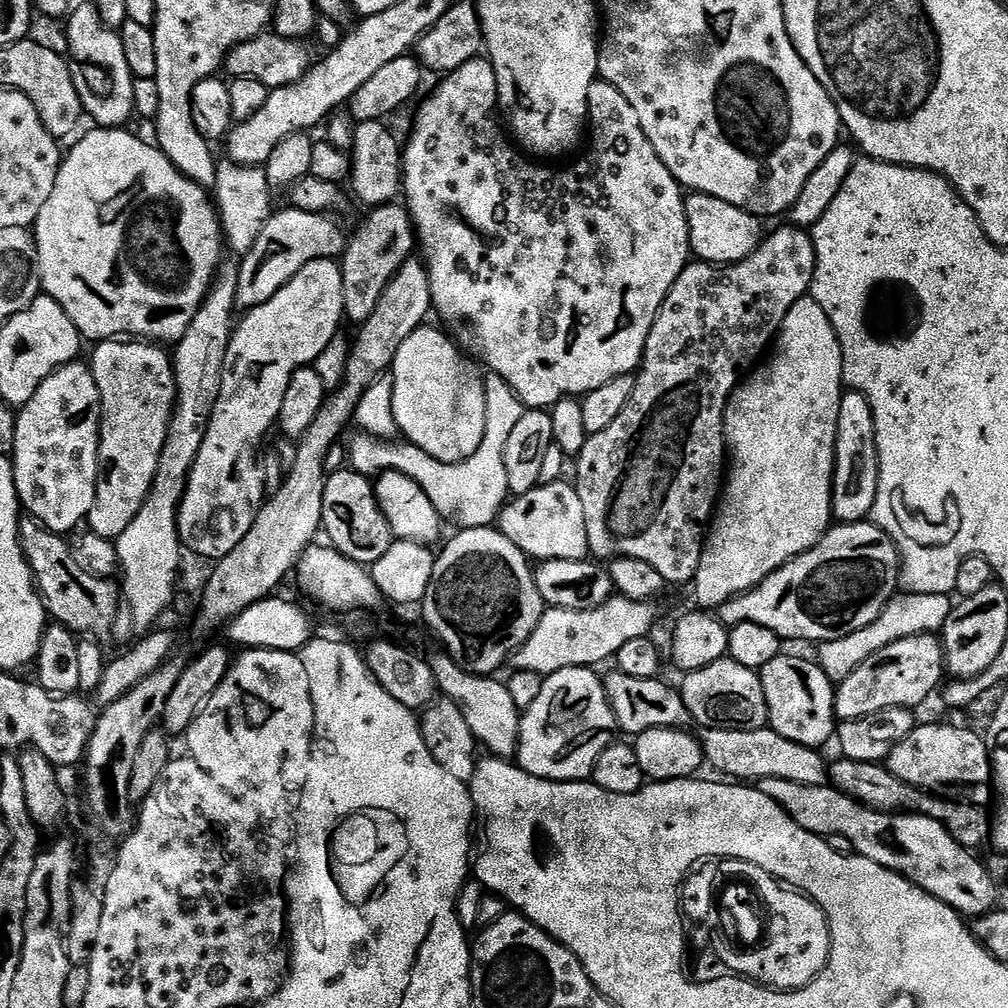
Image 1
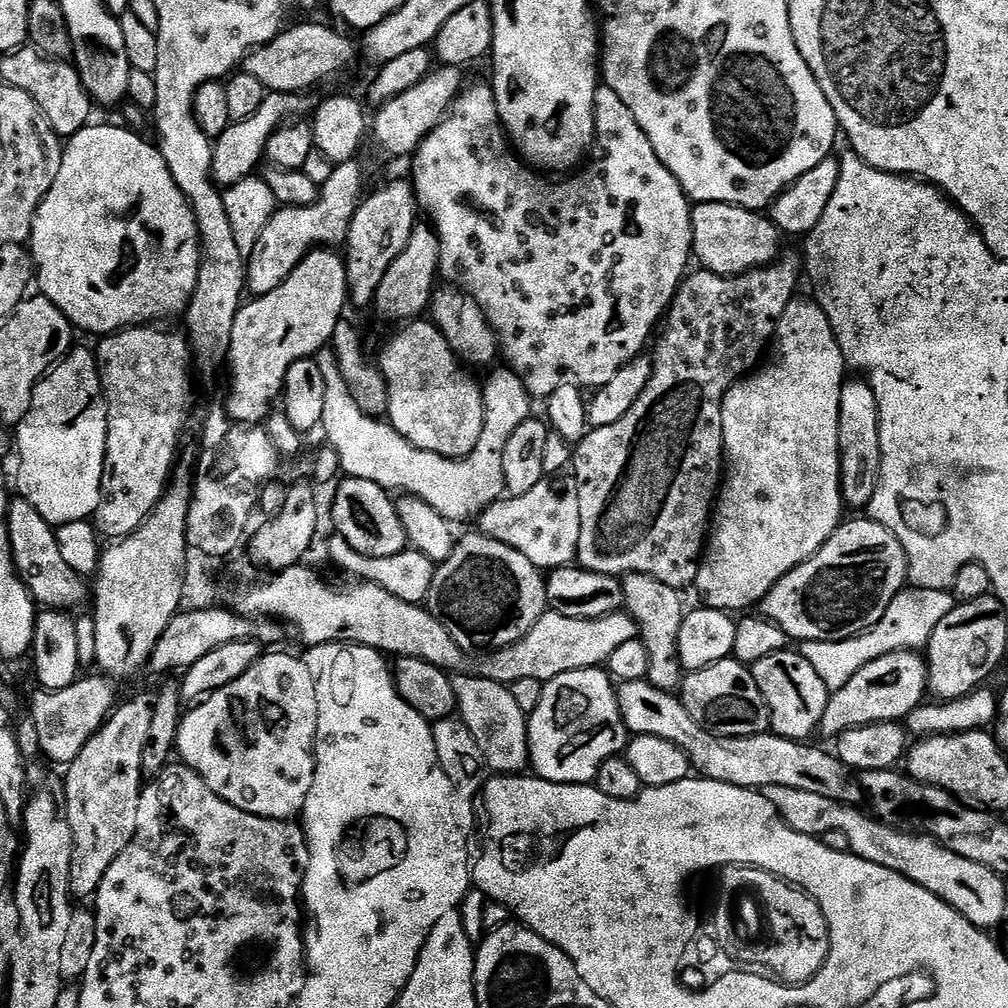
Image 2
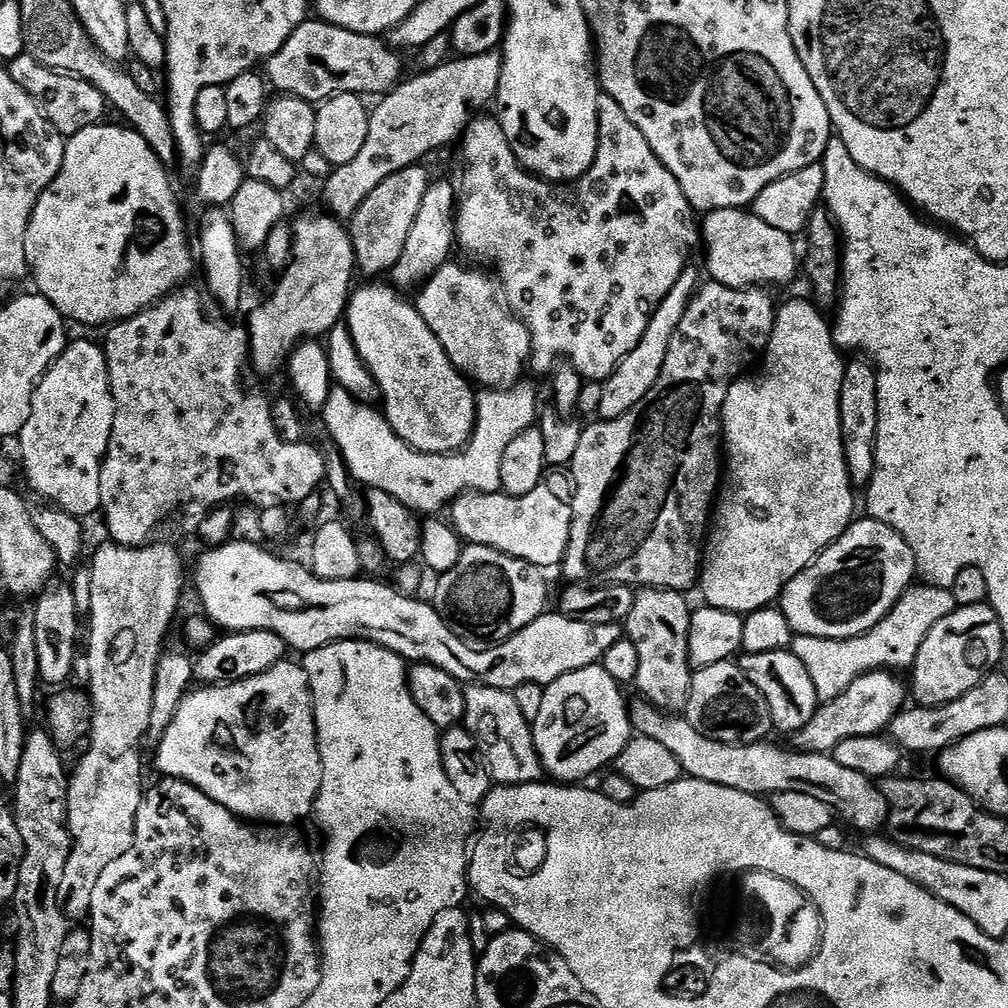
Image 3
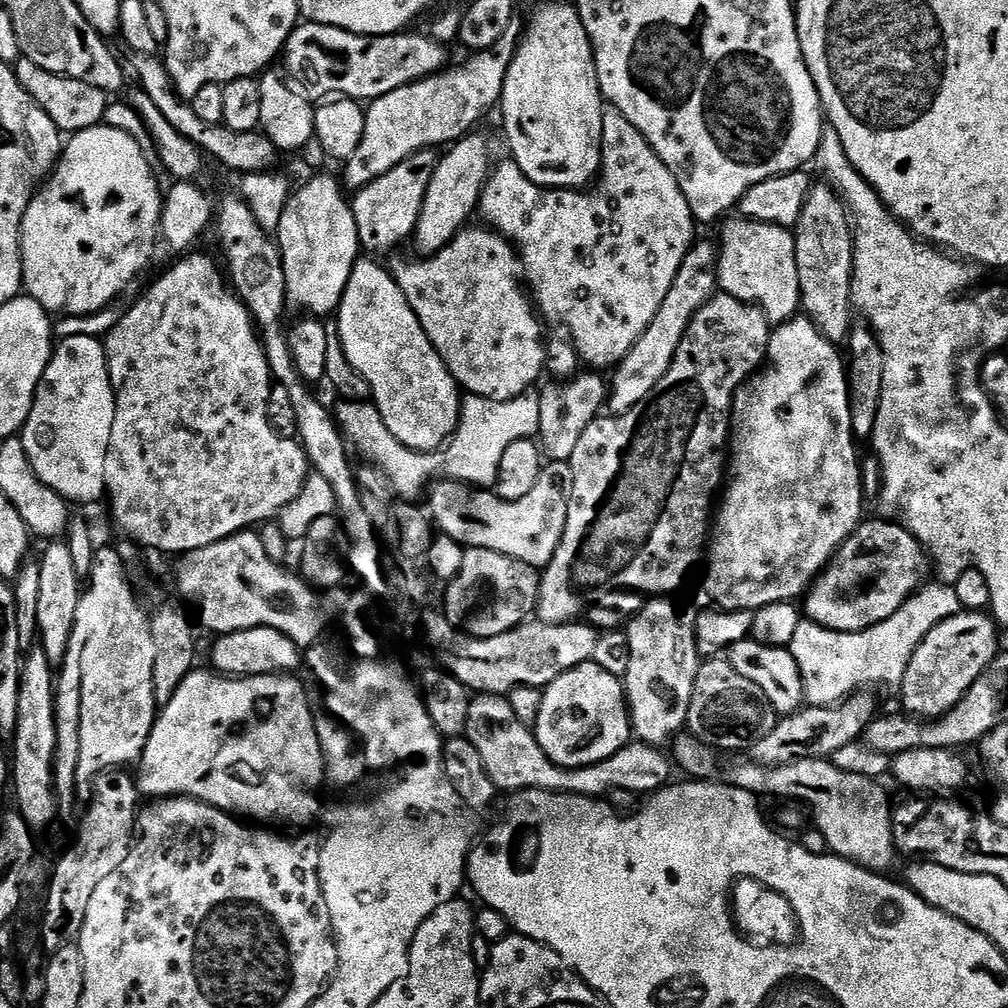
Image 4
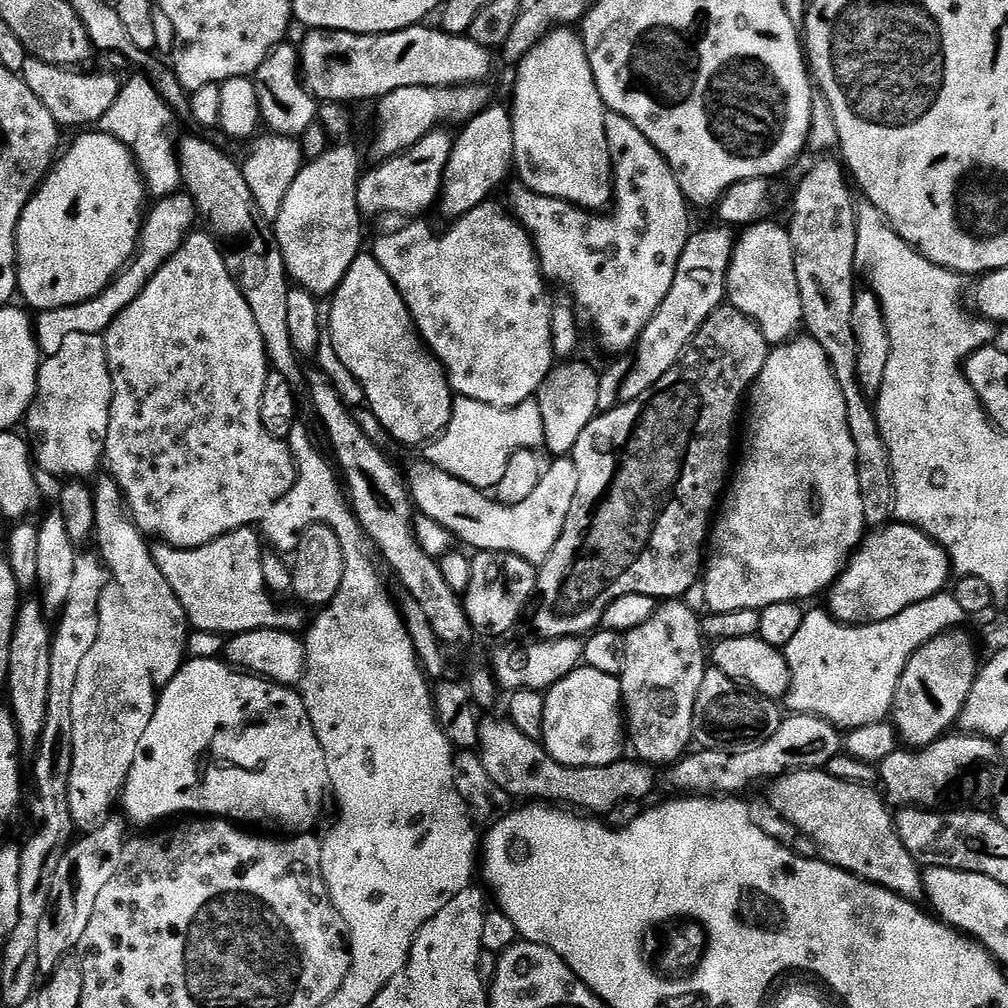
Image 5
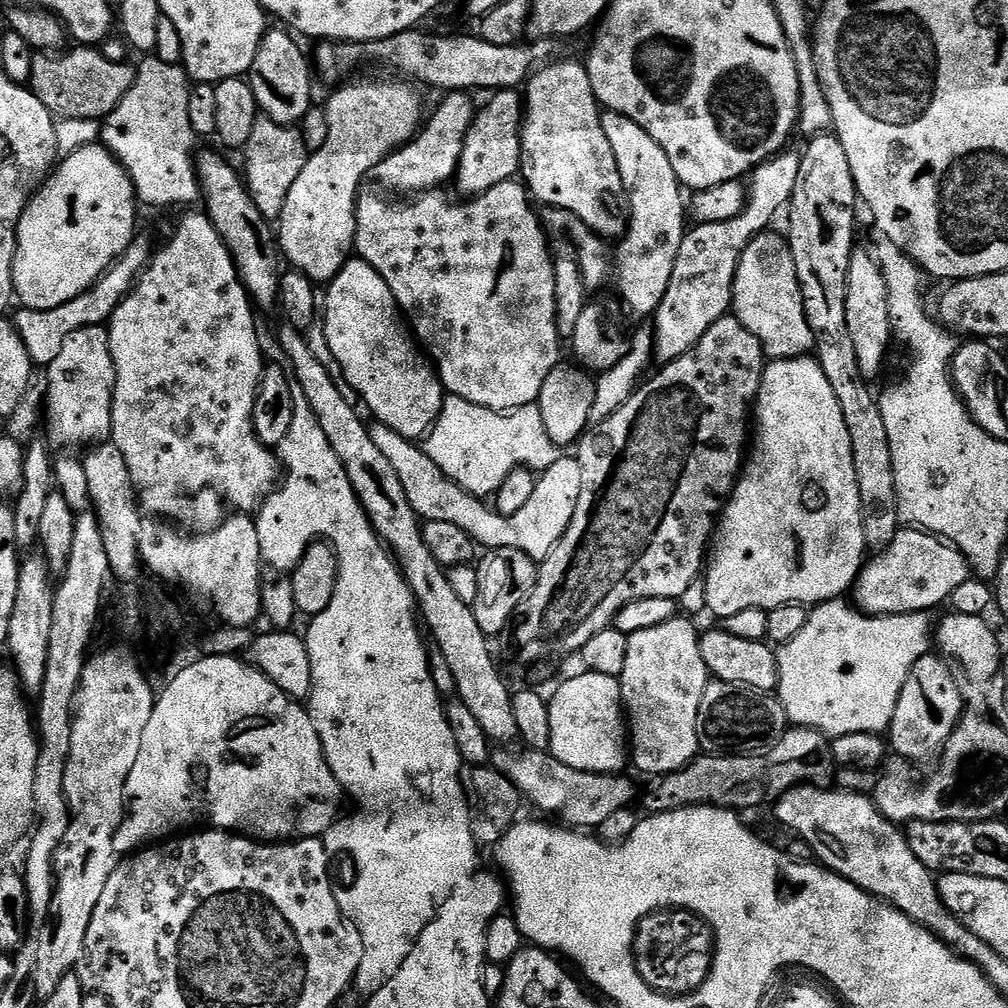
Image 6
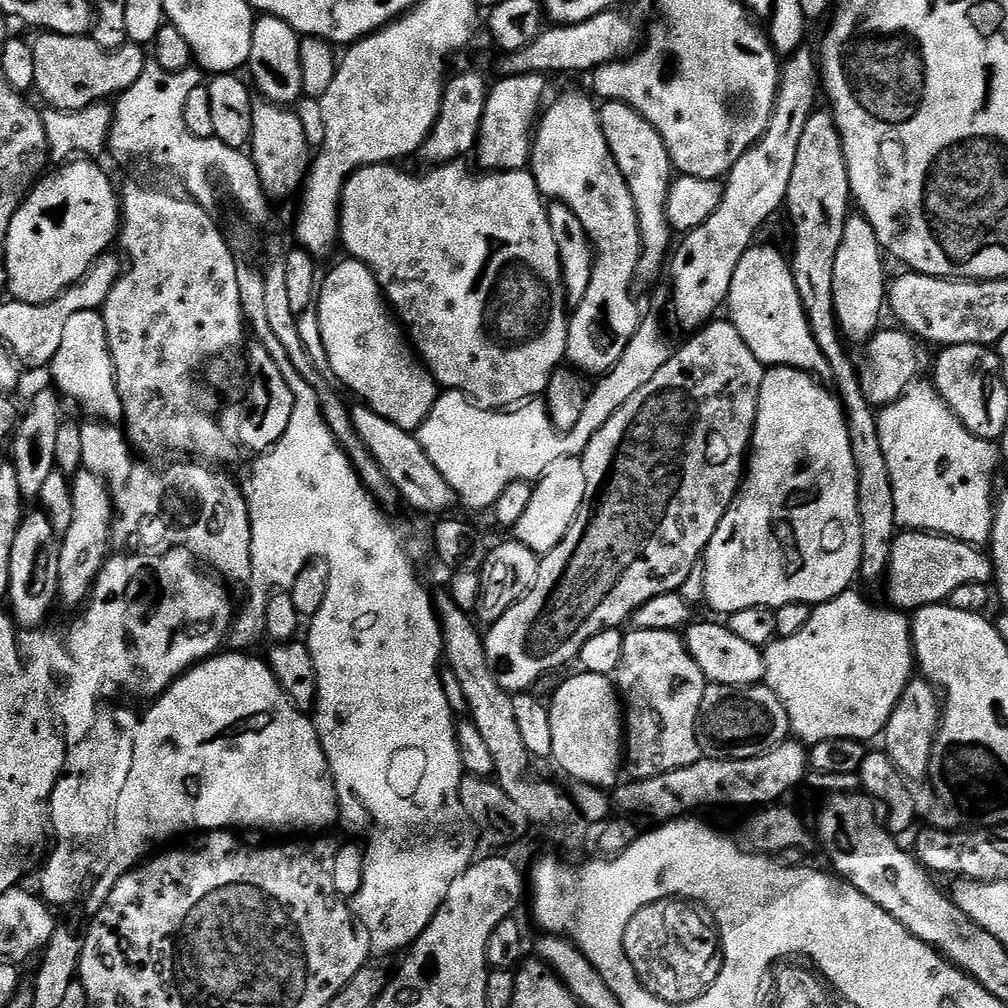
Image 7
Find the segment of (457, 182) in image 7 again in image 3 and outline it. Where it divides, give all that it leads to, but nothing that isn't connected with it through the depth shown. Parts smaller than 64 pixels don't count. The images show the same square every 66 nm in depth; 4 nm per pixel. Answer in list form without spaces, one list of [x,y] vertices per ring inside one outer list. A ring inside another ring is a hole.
[[[449,262],[442,265],[434,275],[424,281],[418,292],[420,297],[415,297],[415,306],[422,314],[426,326],[434,330],[434,338],[442,342],[442,350],[446,350],[450,362],[454,362],[459,372],[471,378],[477,385],[484,384],[485,389],[511,386],[523,377],[520,375],[523,374],[524,368],[526,372],[526,365],[532,354],[532,337],[528,333],[528,328],[508,307],[493,277],[491,280],[486,273],[479,272],[484,271],[479,267],[456,263]]]

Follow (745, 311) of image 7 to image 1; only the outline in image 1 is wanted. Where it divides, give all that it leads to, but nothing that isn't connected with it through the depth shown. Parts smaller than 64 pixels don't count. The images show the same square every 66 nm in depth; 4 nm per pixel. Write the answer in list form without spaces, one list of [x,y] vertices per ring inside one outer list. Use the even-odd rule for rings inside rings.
[[[693,192],[685,199],[684,213],[688,223],[688,247],[691,255],[705,264],[737,264],[754,254],[762,239],[761,217],[753,216],[745,208],[739,208],[730,202],[722,202],[722,198]]]

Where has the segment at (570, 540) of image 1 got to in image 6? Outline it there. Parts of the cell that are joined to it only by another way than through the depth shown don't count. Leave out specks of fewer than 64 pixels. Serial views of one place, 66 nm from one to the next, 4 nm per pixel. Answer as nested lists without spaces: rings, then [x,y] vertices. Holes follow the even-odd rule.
[[[379,422],[373,423],[370,429],[378,450],[382,450],[384,457],[394,466],[410,506],[419,519],[454,522],[454,526],[466,530],[466,534],[470,534],[470,538],[485,549],[513,548],[532,560],[542,562],[552,553],[562,534],[566,534],[570,518],[574,518],[578,497],[582,495],[582,466],[571,455],[561,455],[554,466],[539,473],[533,496],[527,500],[526,506],[522,506],[522,510],[518,510],[518,514],[503,516],[495,507],[488,505],[487,508],[481,497],[471,496],[465,488],[459,488],[449,480],[419,443],[407,440]]]

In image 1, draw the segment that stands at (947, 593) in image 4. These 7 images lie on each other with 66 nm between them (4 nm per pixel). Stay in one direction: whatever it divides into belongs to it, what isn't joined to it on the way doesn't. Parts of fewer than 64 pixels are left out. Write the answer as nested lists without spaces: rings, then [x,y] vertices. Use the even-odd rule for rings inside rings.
[[[901,591],[893,596],[892,601],[882,610],[880,617],[874,622],[870,622],[870,626],[866,626],[862,630],[854,630],[854,634],[846,634],[846,638],[823,641],[819,645],[820,669],[834,682],[844,680],[850,674],[854,674],[854,670],[858,670],[858,666],[862,666],[862,662],[866,662],[866,658],[878,654],[878,650],[898,642],[899,639],[924,633],[939,633],[944,627],[946,618],[952,613],[953,607],[954,600],[951,595]]]

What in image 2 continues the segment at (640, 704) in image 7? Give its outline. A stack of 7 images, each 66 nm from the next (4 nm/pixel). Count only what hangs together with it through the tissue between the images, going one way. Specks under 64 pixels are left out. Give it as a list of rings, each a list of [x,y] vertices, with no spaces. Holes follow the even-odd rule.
[[[632,572],[623,577],[622,594],[624,595],[623,611],[632,617],[636,624],[638,639],[646,646],[646,654],[650,654],[650,670],[648,681],[658,690],[675,693],[679,689],[686,673],[678,656],[678,630],[682,630],[682,622],[686,615],[684,600],[679,591],[666,582],[658,582],[650,574]]]

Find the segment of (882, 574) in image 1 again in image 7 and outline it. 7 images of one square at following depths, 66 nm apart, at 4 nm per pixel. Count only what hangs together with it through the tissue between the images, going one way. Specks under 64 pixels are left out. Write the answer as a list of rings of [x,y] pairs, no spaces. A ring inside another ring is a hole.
[[[904,530],[897,535],[892,547],[892,562],[886,577],[887,603],[896,610],[915,610],[931,604],[943,604],[960,586],[988,584],[993,575],[991,557],[975,545],[935,533]]]

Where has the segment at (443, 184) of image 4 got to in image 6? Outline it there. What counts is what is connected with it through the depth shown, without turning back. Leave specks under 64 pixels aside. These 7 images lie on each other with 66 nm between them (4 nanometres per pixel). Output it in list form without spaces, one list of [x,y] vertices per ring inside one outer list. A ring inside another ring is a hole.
[[[496,90],[492,96],[477,111],[470,126],[470,134],[466,134],[466,146],[462,146],[462,158],[456,167],[454,185],[461,192],[461,197],[471,198],[480,196],[486,190],[494,190],[502,182],[513,179],[520,172],[520,129],[524,123],[525,105],[522,96],[516,90]]]

